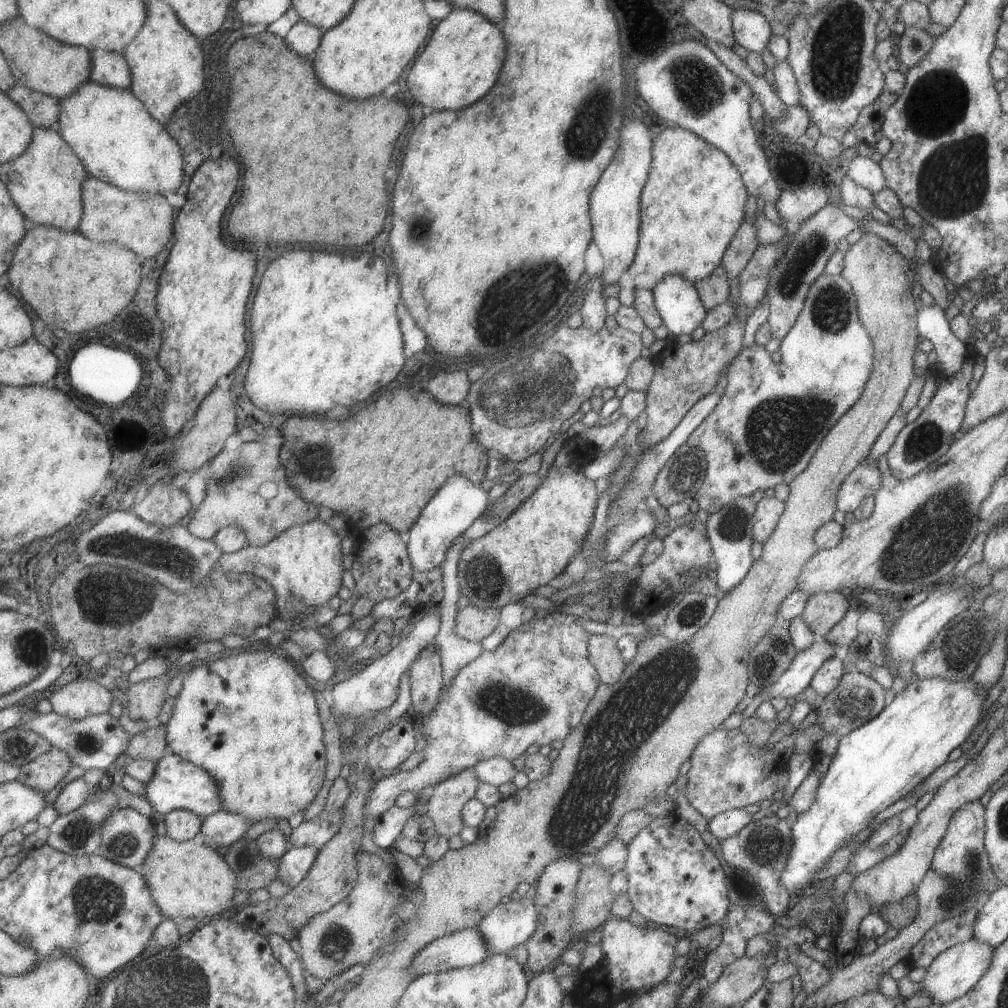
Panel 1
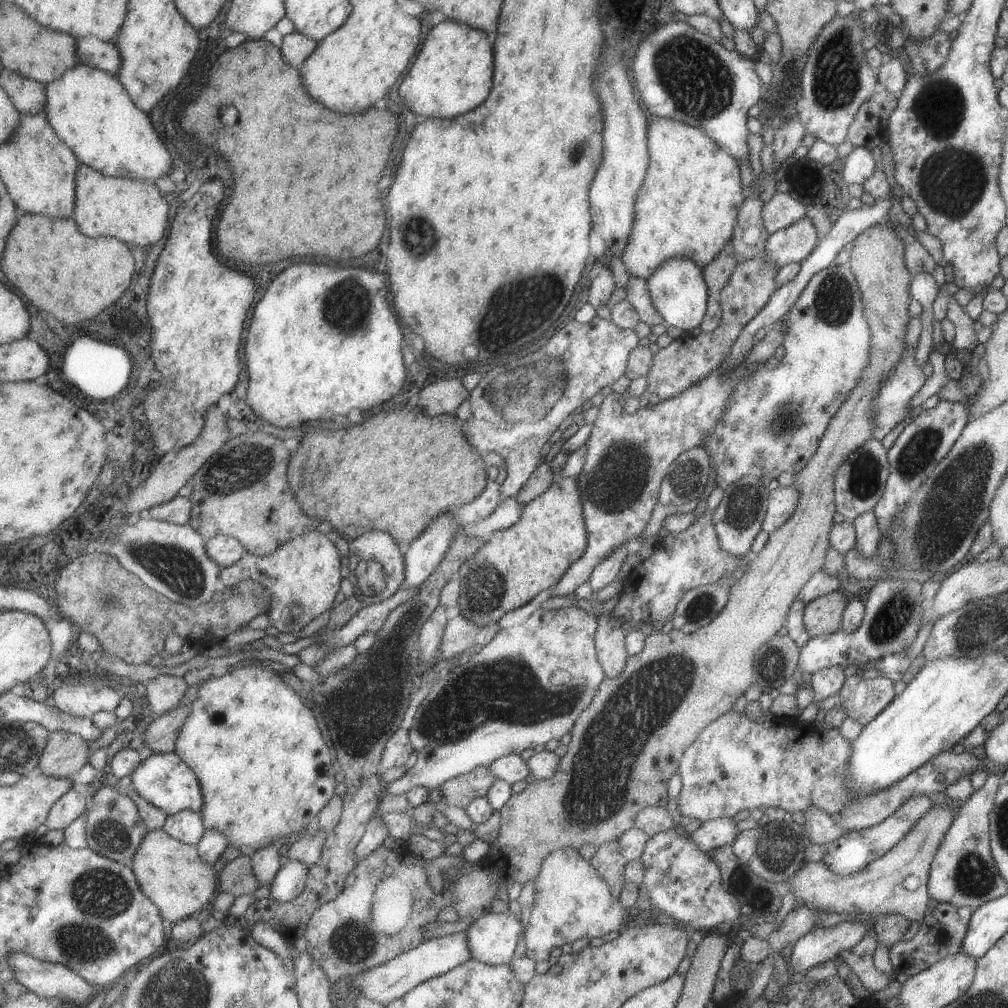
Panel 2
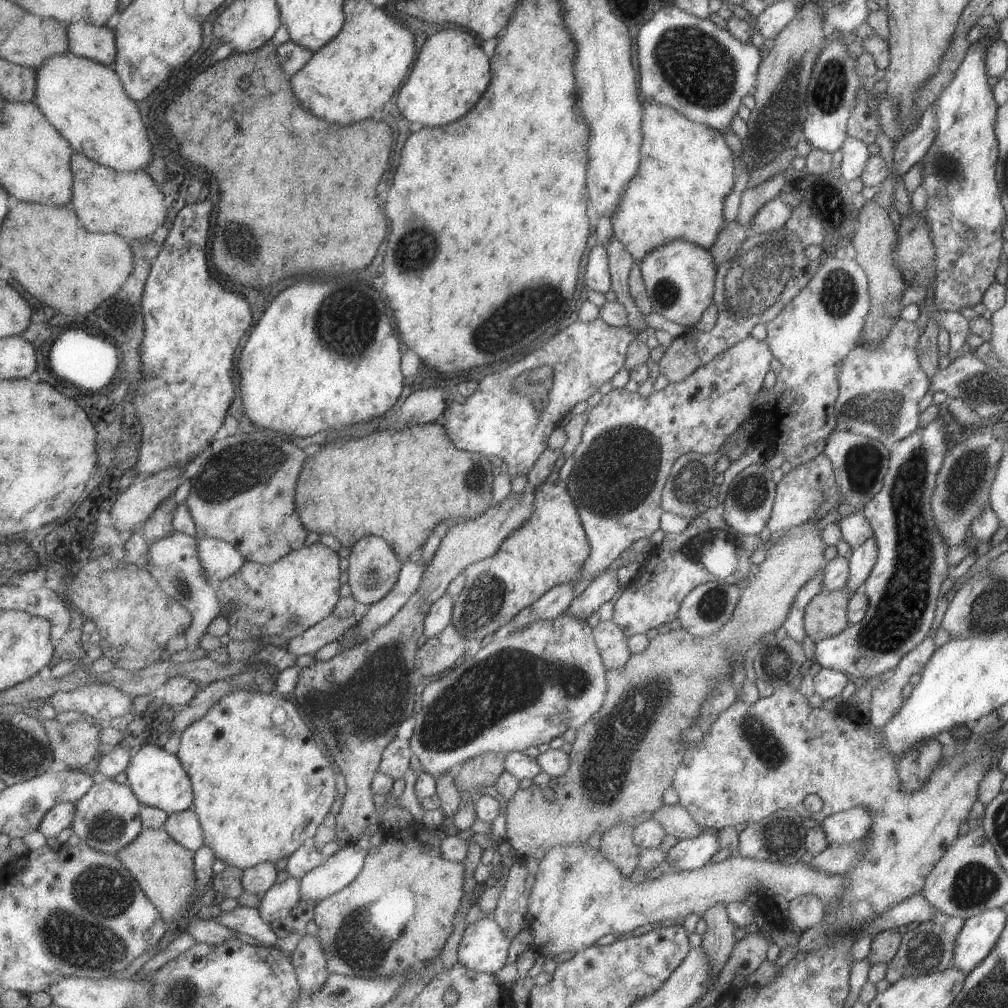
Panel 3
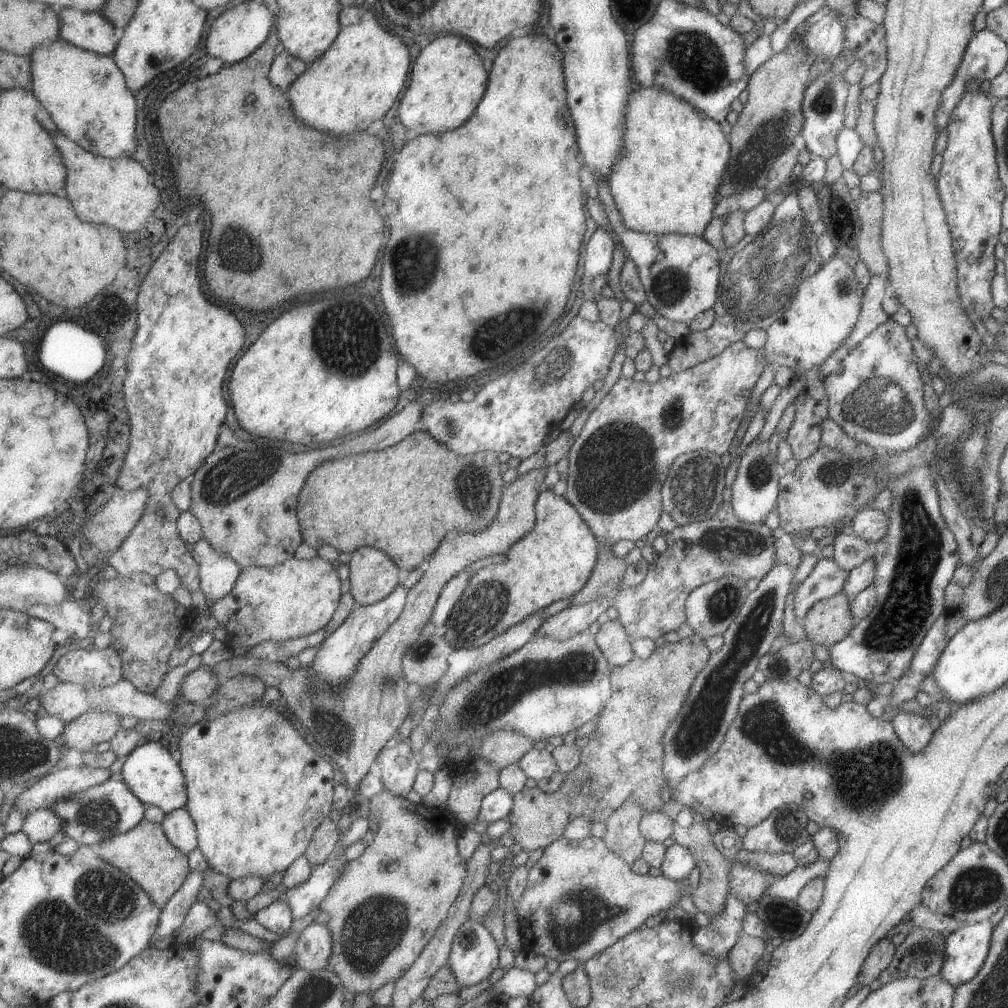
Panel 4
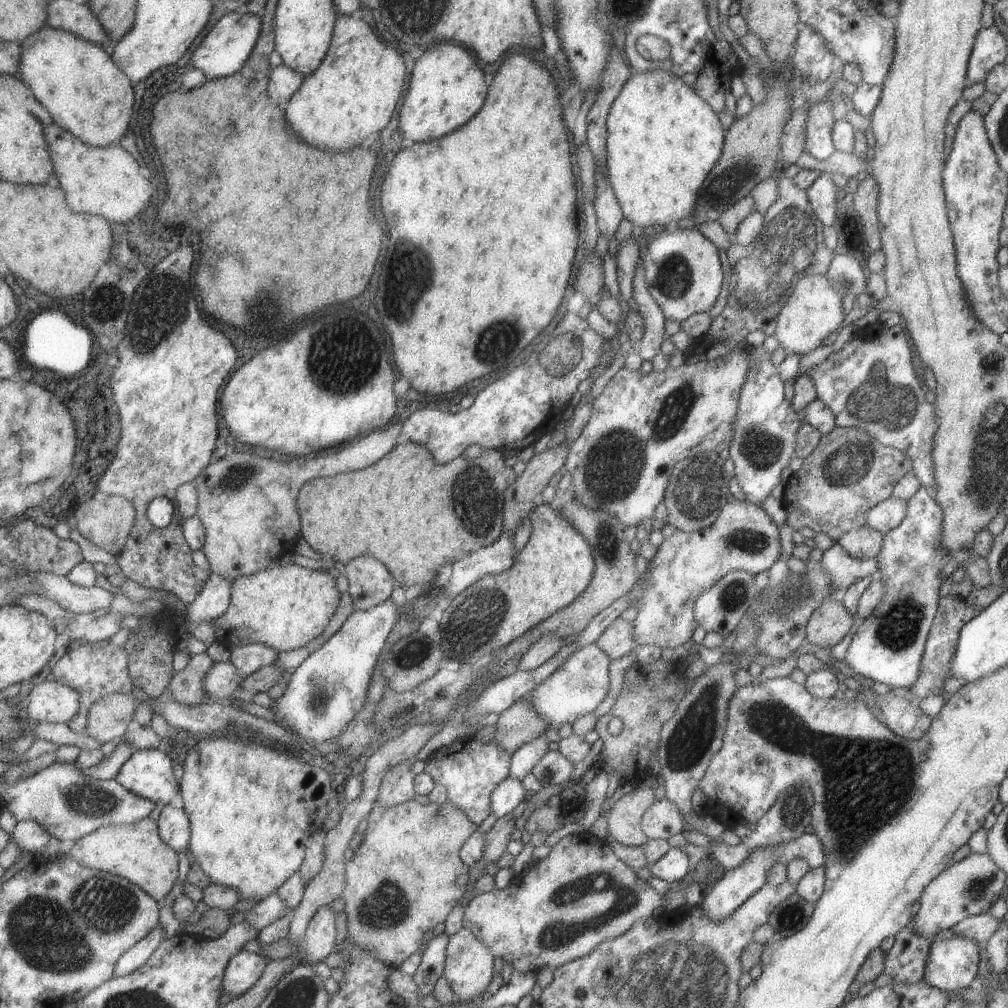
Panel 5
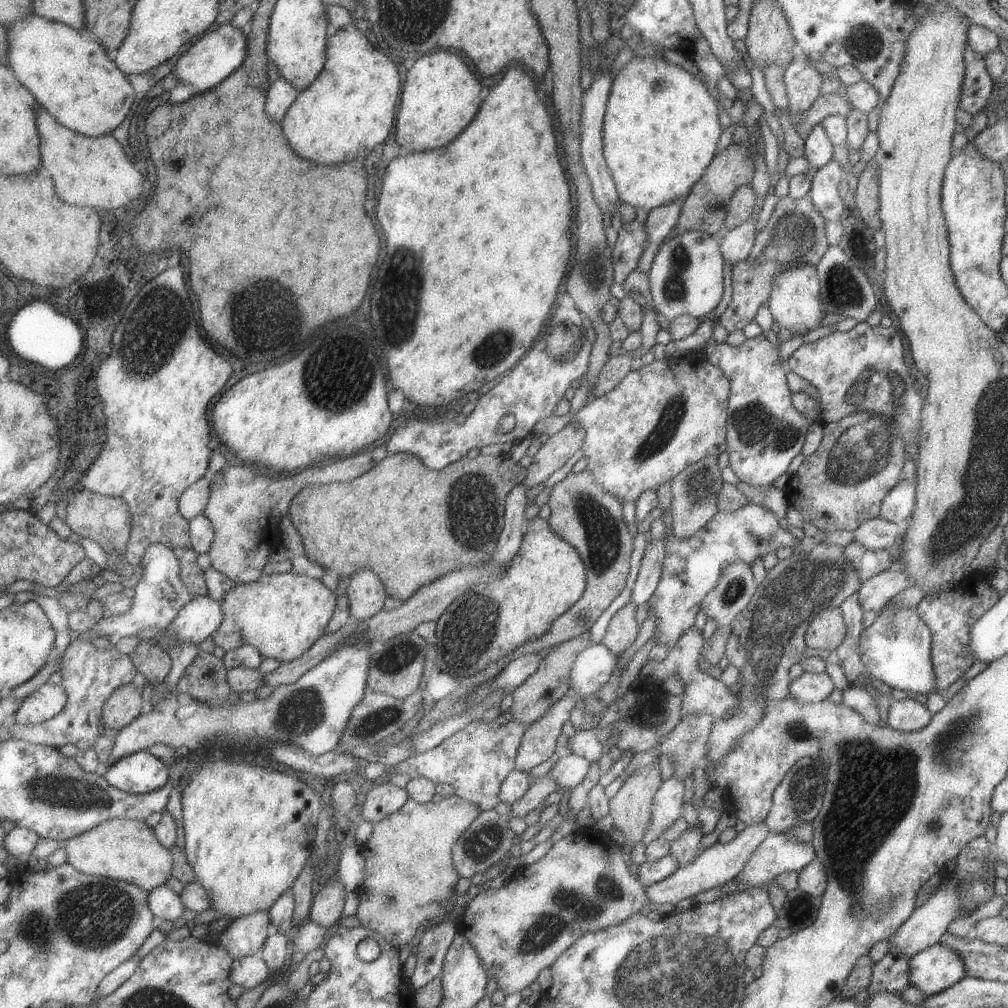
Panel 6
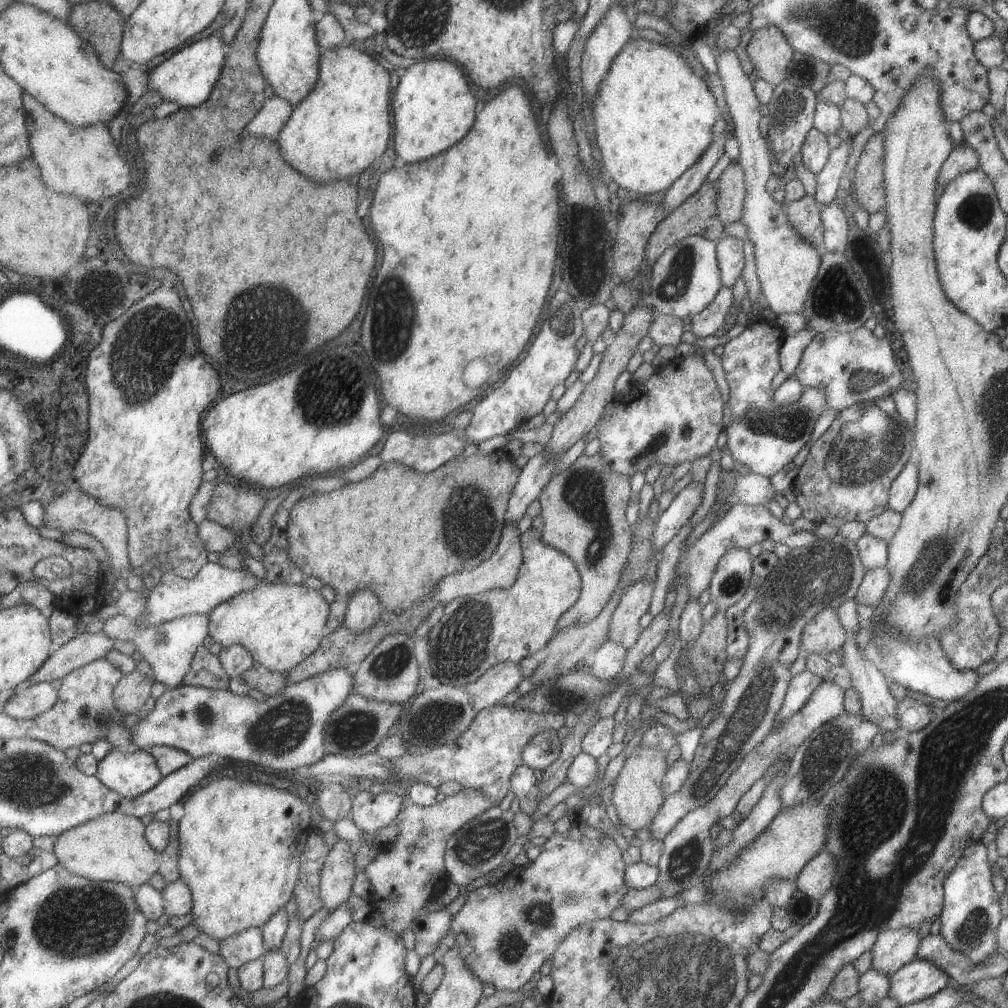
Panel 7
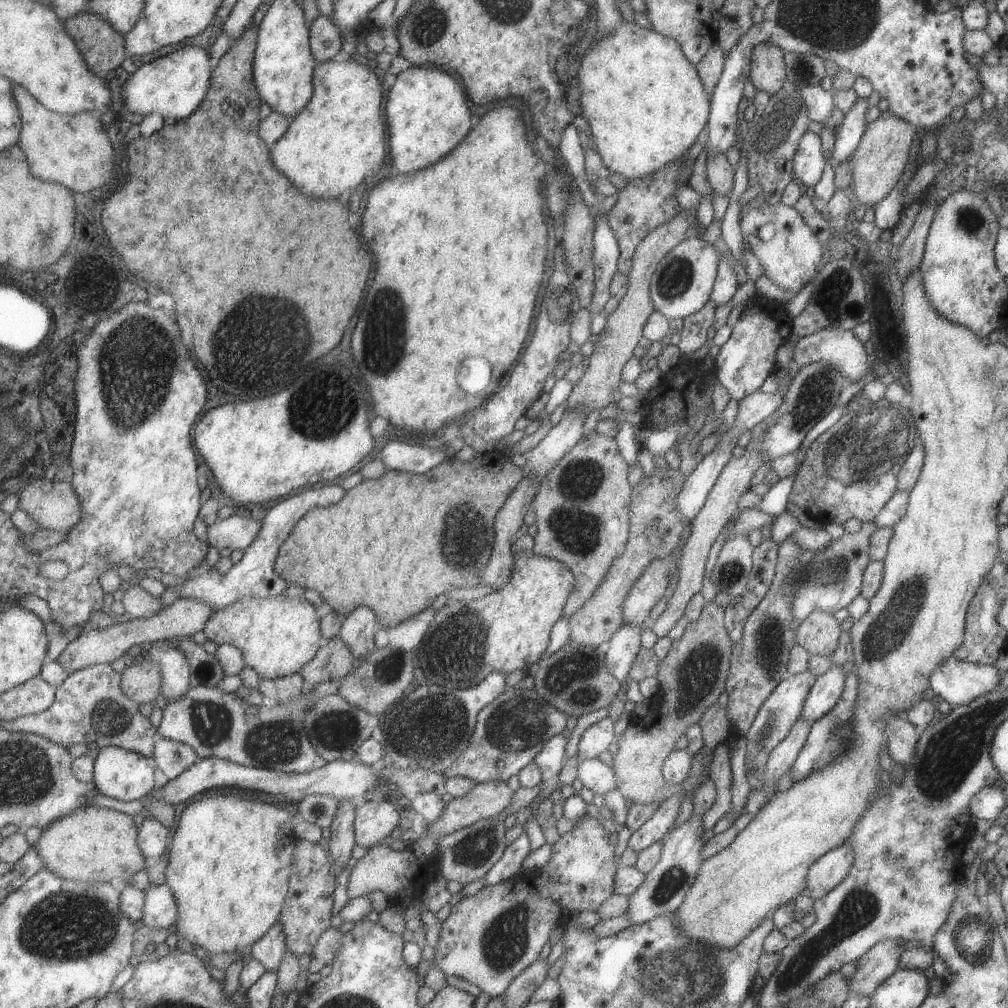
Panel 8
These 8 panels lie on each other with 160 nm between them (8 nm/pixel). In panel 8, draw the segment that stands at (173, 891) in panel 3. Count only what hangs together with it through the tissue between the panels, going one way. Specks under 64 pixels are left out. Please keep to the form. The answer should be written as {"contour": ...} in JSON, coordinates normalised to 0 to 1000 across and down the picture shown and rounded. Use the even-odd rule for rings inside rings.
{"contour":[[[92,799],[78,801],[46,822],[35,836],[45,861],[57,869],[81,876],[113,875],[122,878],[132,867],[144,863],[144,848],[138,839],[138,821],[130,809]]]}

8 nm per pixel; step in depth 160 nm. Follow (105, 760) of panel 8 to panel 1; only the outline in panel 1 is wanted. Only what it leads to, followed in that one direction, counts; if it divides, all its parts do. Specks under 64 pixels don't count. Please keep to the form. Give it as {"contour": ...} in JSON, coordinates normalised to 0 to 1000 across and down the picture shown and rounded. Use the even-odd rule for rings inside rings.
{"contour":[[[169,745],[157,757],[151,773],[142,780],[144,792],[158,809],[167,809],[175,804],[194,806],[201,812],[221,804],[218,782],[212,770],[201,761],[184,754]]]}

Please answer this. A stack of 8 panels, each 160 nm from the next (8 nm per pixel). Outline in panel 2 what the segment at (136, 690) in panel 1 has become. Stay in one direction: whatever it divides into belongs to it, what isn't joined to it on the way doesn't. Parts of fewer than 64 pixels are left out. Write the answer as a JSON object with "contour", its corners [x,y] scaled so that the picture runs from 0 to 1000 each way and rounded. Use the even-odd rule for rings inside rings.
{"contour":[[[157,670],[148,674],[145,679],[146,692],[153,704],[153,712],[157,712],[184,696],[187,681],[182,672]]]}

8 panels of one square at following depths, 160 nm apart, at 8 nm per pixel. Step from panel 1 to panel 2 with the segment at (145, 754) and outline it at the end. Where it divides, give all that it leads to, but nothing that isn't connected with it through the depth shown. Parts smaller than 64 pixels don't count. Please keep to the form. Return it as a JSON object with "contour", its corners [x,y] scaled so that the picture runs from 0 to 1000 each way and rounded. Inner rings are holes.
{"contour":[[[190,697],[174,701],[154,712],[145,726],[145,737],[153,747],[174,747],[175,736],[190,705]]]}

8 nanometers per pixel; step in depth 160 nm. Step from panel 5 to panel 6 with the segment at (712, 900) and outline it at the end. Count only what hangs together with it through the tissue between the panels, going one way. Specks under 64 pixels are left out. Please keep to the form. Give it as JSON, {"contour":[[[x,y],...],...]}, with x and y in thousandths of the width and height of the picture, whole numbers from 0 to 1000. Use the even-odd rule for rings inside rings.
{"contour":[[[763,826],[750,839],[749,845],[729,872],[738,877],[737,882],[757,879],[773,866],[794,864],[807,850],[808,841],[805,837],[791,835],[777,826]]]}

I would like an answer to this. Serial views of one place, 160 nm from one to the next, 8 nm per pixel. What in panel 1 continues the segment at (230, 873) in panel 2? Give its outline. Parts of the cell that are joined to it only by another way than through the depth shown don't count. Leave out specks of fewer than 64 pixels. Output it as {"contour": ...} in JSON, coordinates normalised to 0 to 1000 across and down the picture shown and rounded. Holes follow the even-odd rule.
{"contour":[[[237,833],[226,840],[224,854],[236,873],[236,882],[249,886],[267,879],[277,869],[277,854],[264,850],[254,835]]]}

